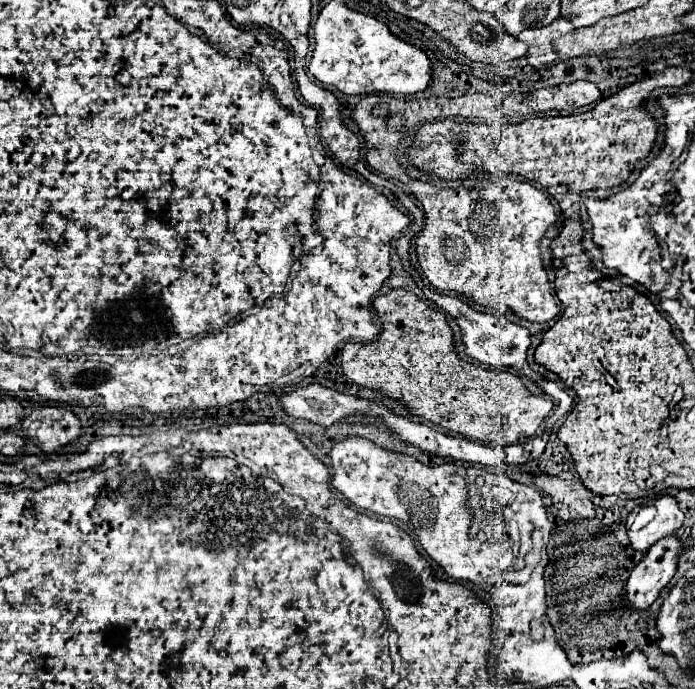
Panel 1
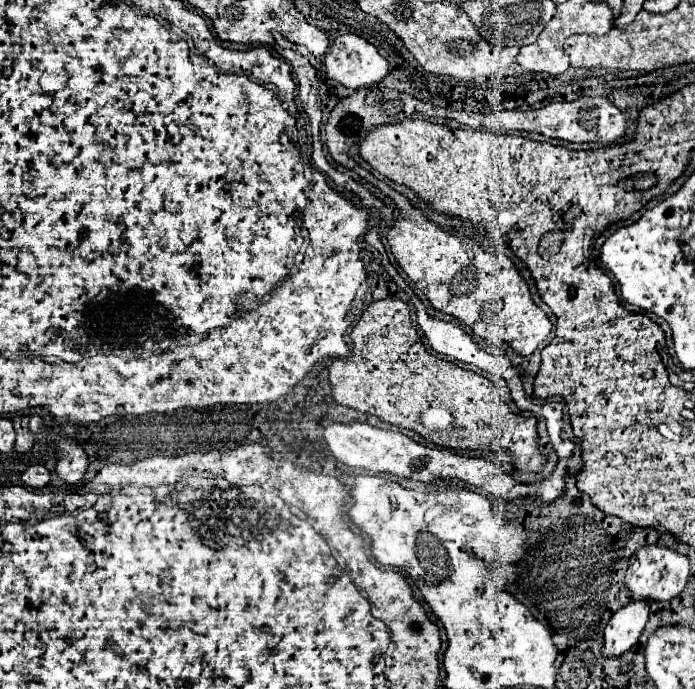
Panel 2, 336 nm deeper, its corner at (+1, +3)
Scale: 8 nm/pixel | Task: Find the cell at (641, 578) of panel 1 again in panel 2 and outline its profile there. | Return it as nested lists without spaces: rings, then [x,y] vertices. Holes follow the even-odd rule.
[[[630,602],[628,606],[620,608],[606,624],[602,656],[618,658],[624,652],[628,652],[638,642],[648,622],[648,616],[650,616],[650,610],[646,602]]]

